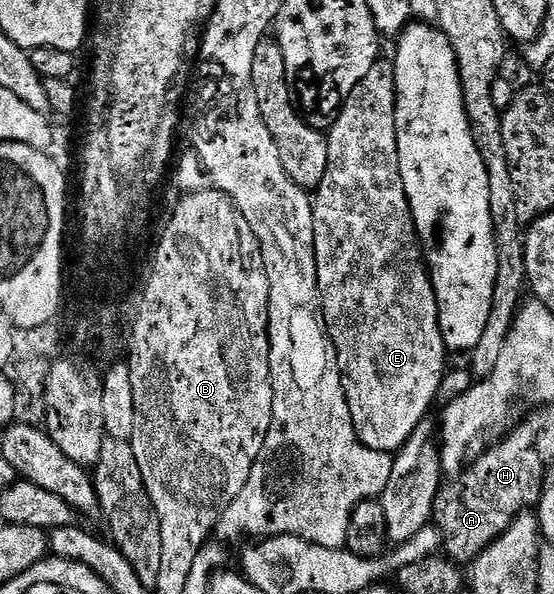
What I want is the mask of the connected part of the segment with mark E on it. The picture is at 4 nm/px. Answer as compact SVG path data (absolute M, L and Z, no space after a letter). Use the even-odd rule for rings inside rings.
M379 60L374 66L370 68L370 73L366 74L362 81L358 82L358 86L351 91L350 95L344 100L338 115L331 121L332 132L327 133L328 138L328 169L326 170L326 178L322 178L319 188L315 189L314 199L312 201L312 217L314 218L314 246L320 244L320 261L316 264L324 264L324 272L316 272L316 285L318 290L324 288L324 293L320 295L320 310L324 327L328 333L328 339L331 347L334 349L334 364L340 374L340 384L345 386L348 384L348 391L345 392L346 396L352 396L352 405L350 405L350 418L356 416L354 422L354 430L358 434L358 438L366 446L370 446L370 450L378 450L379 452L387 452L389 454L396 454L400 448L411 438L415 432L415 427L418 426L422 420L429 415L432 411L432 403L436 400L436 395L440 392L440 383L444 380L444 356L446 357L446 349L444 347L444 339L442 338L442 330L440 329L440 315L438 314L438 302L436 295L432 289L432 278L428 275L428 266L424 258L424 249L420 246L420 235L416 232L416 223L412 217L412 211L408 205L406 198L406 190L402 186L402 174L400 173L400 163L398 162L398 142L396 141L396 71L395 65L386 60Z

